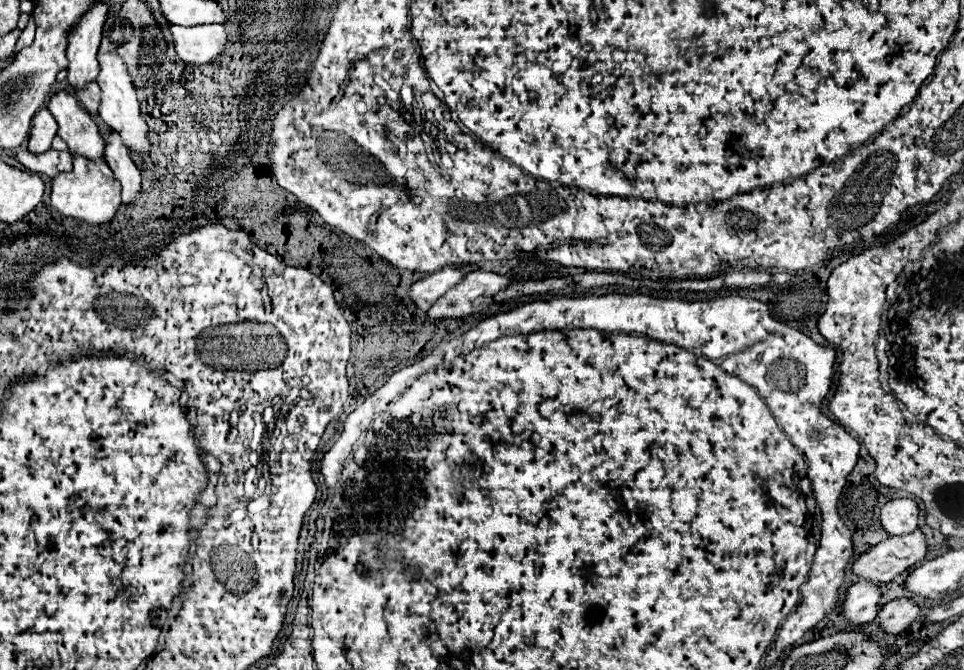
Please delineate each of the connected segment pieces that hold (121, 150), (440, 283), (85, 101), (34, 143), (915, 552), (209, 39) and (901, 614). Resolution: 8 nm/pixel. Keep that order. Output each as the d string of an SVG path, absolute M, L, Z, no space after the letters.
M110 131L106 137L104 159L114 171L116 179L122 183L122 201L130 203L136 199L140 193L140 169L130 159L130 151L116 131Z
M456 267L440 269L436 273L426 275L424 279L414 281L408 291L408 297L414 301L418 309L426 311L430 309L430 305L434 305L438 297L442 297L442 293L446 293L446 289L450 289L450 285L456 285L460 277L464 277L464 273Z
M88 83L84 89L76 89L76 97L78 97L78 101L82 103L82 107L86 111L90 111L92 115L98 113L98 97L100 97L100 93L98 93L96 83L92 83L92 85Z
M42 107L32 121L32 129L30 129L30 139L28 139L28 149L32 153L42 153L50 149L50 143L56 135L56 121L50 115L50 111L46 107Z
M920 529L908 535L888 537L870 547L852 563L852 573L866 581L890 583L896 575L908 571L924 559L928 551L926 539Z
M170 25L170 31L176 55L192 65L210 63L228 45L224 25L196 25L196 27Z
M896 599L886 603L884 607L880 607L878 615L876 615L876 623L878 627L888 633L888 635L898 635L902 631L906 631L912 621L920 619L920 605L916 605L914 601L908 599Z

